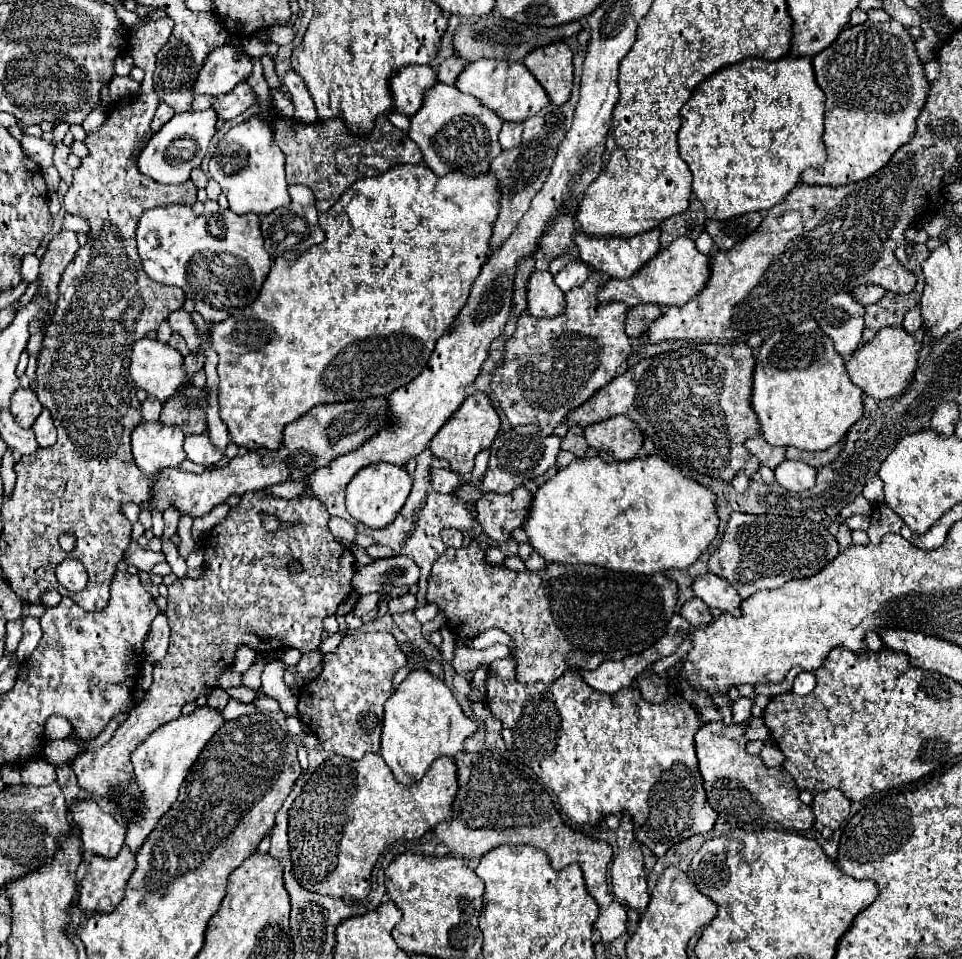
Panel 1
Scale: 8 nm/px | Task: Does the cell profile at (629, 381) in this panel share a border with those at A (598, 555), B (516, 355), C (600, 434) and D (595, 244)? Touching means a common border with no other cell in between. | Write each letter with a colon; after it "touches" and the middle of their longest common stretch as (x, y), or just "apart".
A: touches (673, 466)
B: touches (595, 393)
C: touches (617, 415)
D: apart

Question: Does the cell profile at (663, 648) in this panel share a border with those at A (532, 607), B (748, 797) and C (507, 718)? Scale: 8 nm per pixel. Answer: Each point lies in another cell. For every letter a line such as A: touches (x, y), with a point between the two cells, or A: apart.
A: touches (623, 657)
B: apart
C: touches (601, 691)

